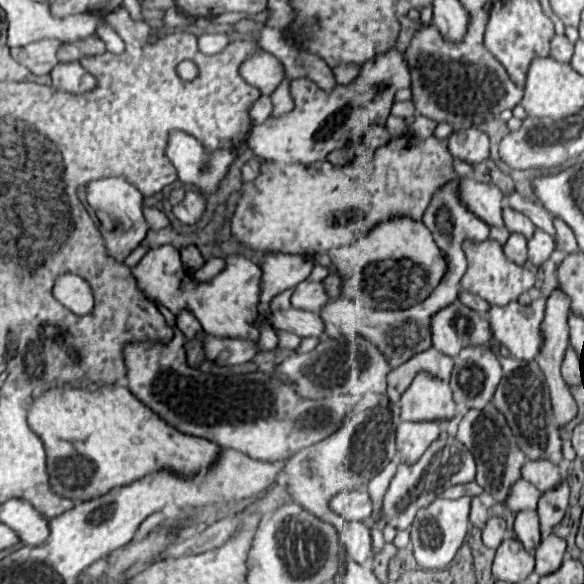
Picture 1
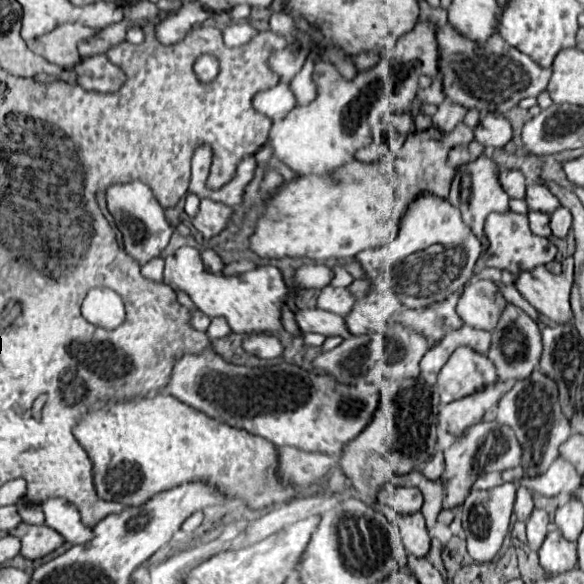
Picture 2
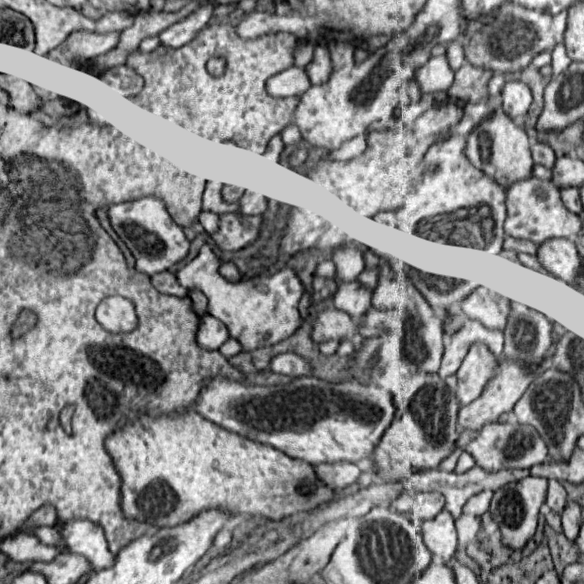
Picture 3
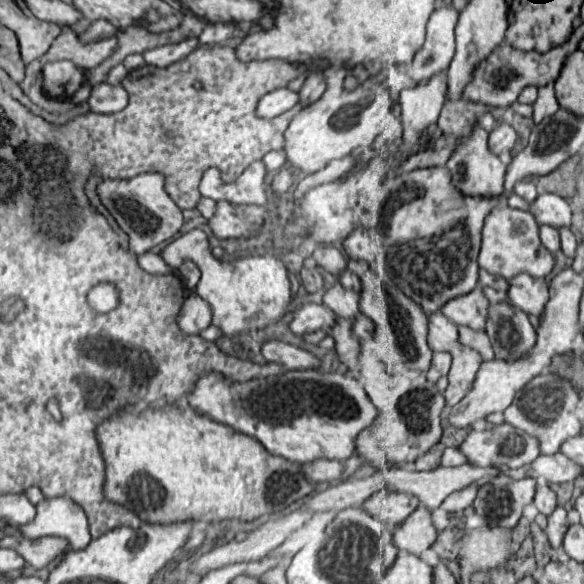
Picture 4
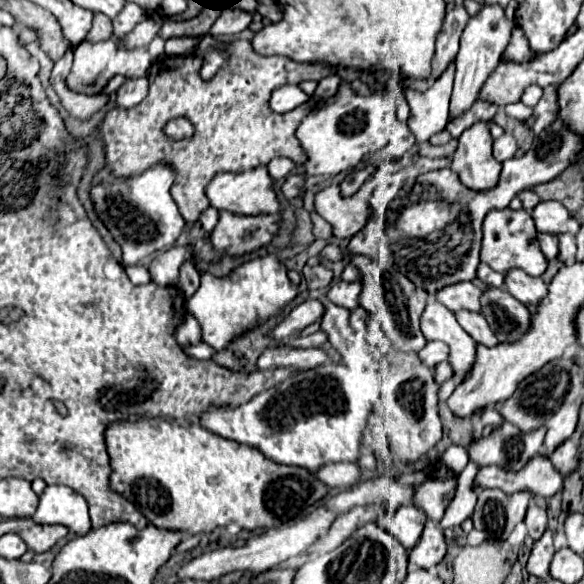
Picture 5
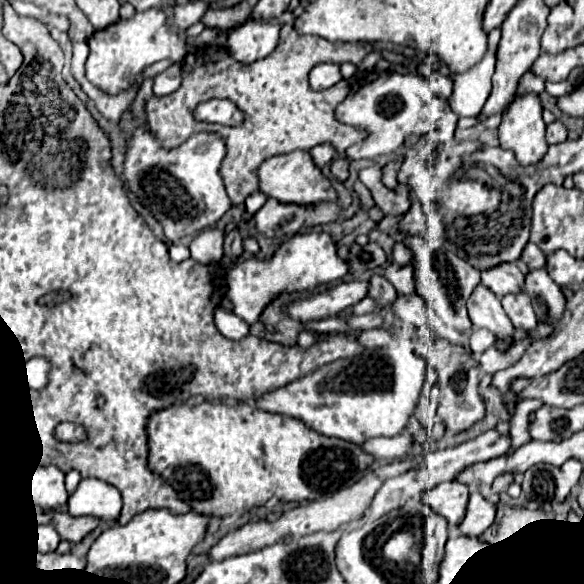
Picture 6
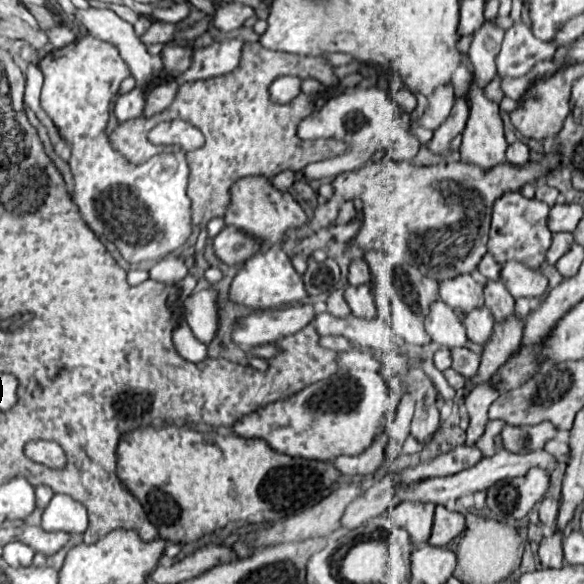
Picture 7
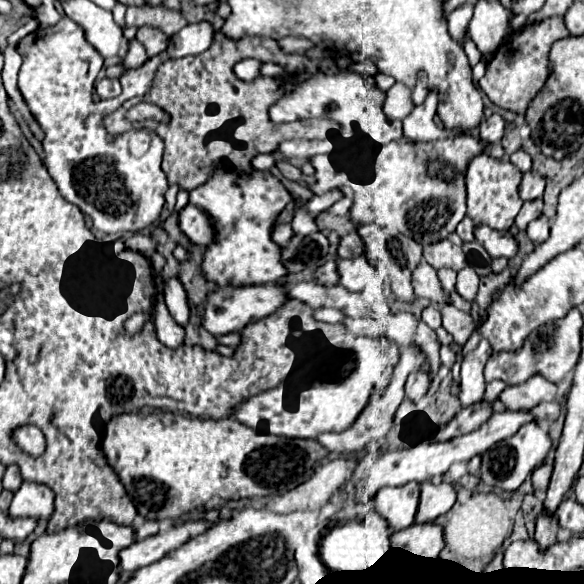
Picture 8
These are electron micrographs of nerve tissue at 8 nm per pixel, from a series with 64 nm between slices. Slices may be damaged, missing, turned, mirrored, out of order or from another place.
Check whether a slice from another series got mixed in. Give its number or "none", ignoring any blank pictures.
none

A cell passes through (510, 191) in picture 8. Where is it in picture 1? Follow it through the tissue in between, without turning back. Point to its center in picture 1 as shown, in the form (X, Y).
(490, 275)

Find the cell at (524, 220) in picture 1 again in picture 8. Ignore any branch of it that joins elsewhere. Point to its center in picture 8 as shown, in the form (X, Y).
(533, 186)

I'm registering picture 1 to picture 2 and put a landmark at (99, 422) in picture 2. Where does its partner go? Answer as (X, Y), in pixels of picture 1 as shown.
(60, 412)

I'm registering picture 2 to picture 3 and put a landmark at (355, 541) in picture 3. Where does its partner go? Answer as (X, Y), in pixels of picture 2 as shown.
(334, 537)

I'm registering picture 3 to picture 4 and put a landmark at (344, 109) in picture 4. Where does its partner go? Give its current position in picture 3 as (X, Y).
(358, 85)

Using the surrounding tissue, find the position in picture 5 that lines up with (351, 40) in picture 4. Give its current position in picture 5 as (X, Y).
(359, 44)

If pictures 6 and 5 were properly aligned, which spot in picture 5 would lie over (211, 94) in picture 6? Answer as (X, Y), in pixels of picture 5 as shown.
(175, 110)

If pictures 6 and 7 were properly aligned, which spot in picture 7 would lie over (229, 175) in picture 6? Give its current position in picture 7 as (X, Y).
(188, 197)

